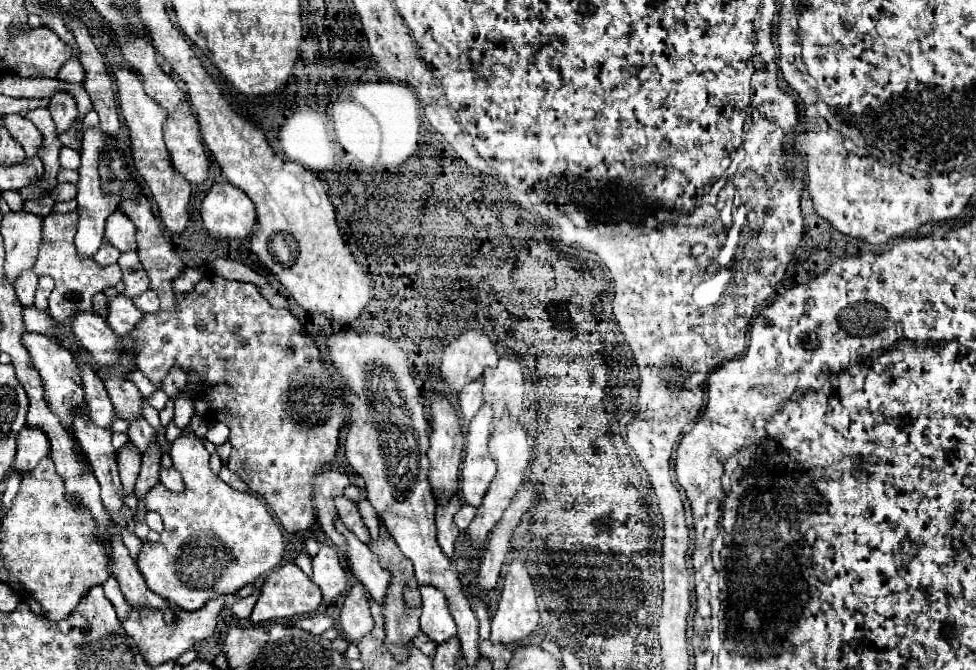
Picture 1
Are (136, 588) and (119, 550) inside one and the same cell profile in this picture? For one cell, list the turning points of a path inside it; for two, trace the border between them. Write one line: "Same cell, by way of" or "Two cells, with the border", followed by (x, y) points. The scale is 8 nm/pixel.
Same cell, by way of (129, 580)

